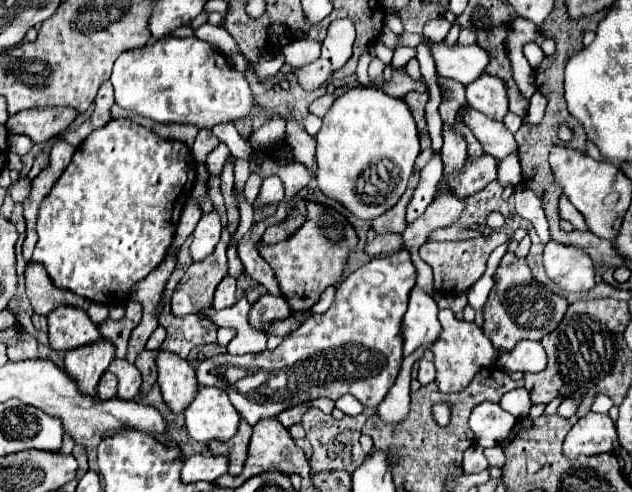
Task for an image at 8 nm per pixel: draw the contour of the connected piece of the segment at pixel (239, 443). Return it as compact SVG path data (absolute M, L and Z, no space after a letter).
M241 420L237 434L227 442L209 442L207 448L213 456L227 456L229 458L229 474L239 476L247 458L247 446L251 438L251 426Z

